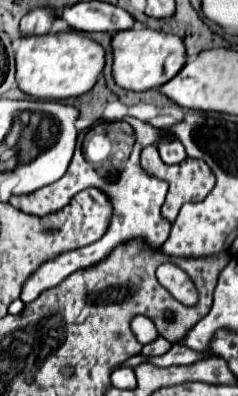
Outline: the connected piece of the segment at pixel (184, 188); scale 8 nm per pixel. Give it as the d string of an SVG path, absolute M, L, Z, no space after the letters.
M147 146L141 152L141 166L149 174L159 176L169 182L167 200L161 208L163 216L169 222L177 218L177 212L185 202L203 200L215 186L215 174L203 160L187 158L177 166L167 166L161 162L155 146Z

